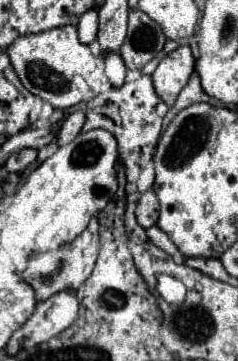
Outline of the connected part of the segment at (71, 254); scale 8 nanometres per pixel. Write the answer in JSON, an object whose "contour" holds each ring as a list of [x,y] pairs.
{"contour":[[[92,218],[88,228],[76,236],[76,240],[62,244],[60,248],[52,250],[52,252],[44,252],[38,258],[38,266],[28,266],[22,276],[24,282],[32,286],[32,290],[36,292],[36,300],[44,302],[50,296],[54,296],[56,292],[66,292],[66,290],[78,290],[80,284],[90,276],[94,264],[96,264],[96,256],[98,256],[98,218]]]}

